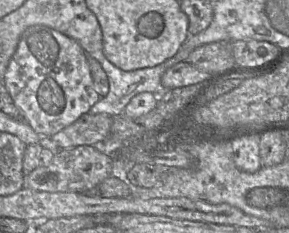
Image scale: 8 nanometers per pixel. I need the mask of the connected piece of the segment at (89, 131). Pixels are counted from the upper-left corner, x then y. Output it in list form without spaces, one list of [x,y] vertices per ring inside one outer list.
[[[108,114],[82,115],[77,121],[51,136],[51,139],[61,148],[76,146],[93,146],[104,141],[110,133],[113,117]]]

